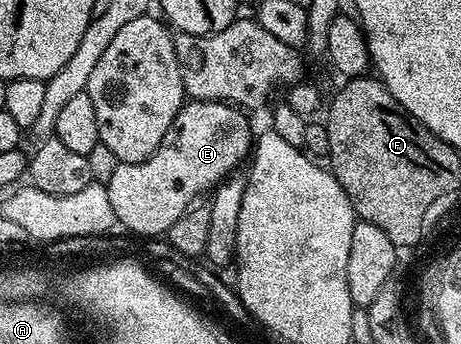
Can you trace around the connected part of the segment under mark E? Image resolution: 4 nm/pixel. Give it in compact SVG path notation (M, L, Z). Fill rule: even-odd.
M190 100L182 105L171 127L167 127L167 135L163 135L157 150L145 161L134 165L114 164L107 188L118 222L122 226L125 224L131 232L142 233L145 237L153 237L156 233L168 234L171 223L183 215L187 206L216 189L226 177L236 174L241 164L246 164L255 144L255 133L249 130L249 121L244 116L248 117L238 106L224 101Z

